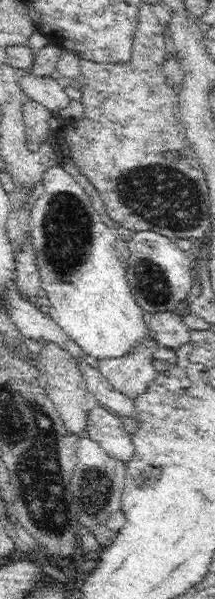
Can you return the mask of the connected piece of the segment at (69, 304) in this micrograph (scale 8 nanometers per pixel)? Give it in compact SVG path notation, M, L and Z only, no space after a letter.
M60 165L50 168L42 177L46 192L33 202L30 221L30 245L38 271L41 289L47 297L45 313L75 342L82 356L92 356L97 362L124 358L141 349L148 342L149 330L144 324L144 312L130 290L126 278L126 265L120 262L115 248L116 238L111 228L102 222L102 216L92 207L85 191Z

